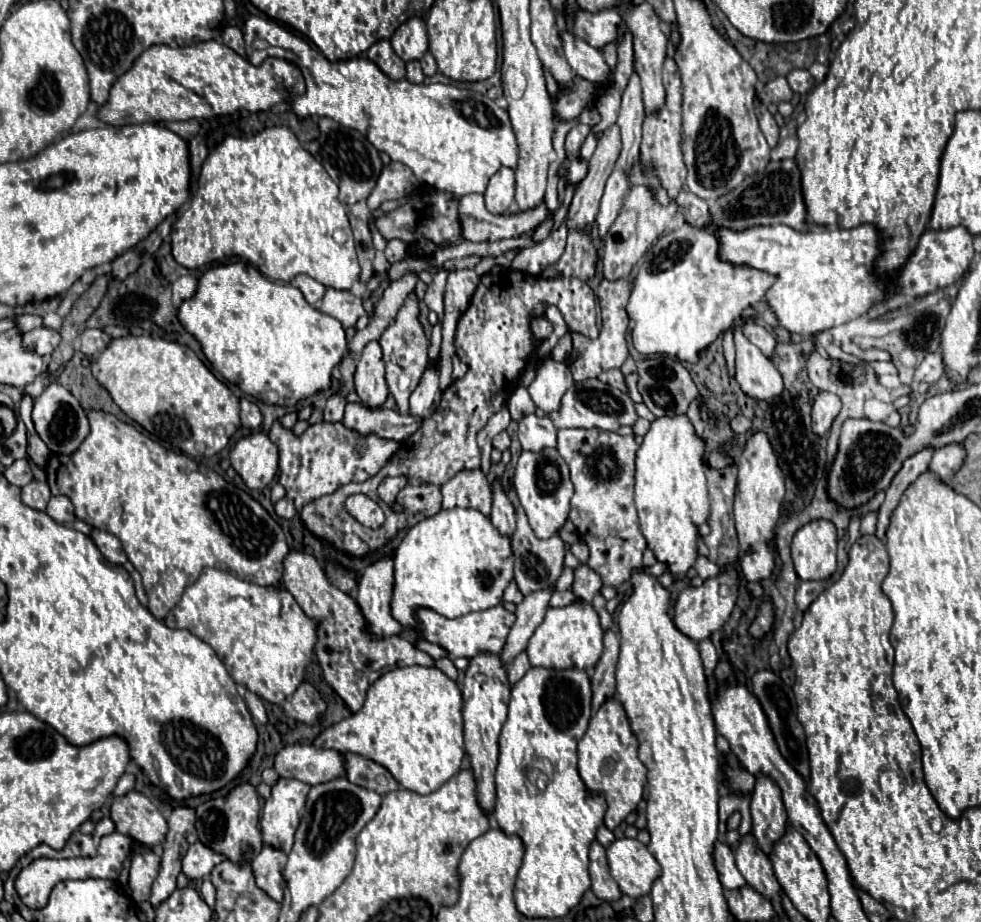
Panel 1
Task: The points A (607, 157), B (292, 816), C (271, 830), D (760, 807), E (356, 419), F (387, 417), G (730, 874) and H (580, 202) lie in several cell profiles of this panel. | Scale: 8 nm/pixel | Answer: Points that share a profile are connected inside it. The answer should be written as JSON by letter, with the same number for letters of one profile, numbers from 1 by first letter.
{"A":1,"B":2,"C":2,"D":3,"E":4,"F":4,"G":5,"H":1}

